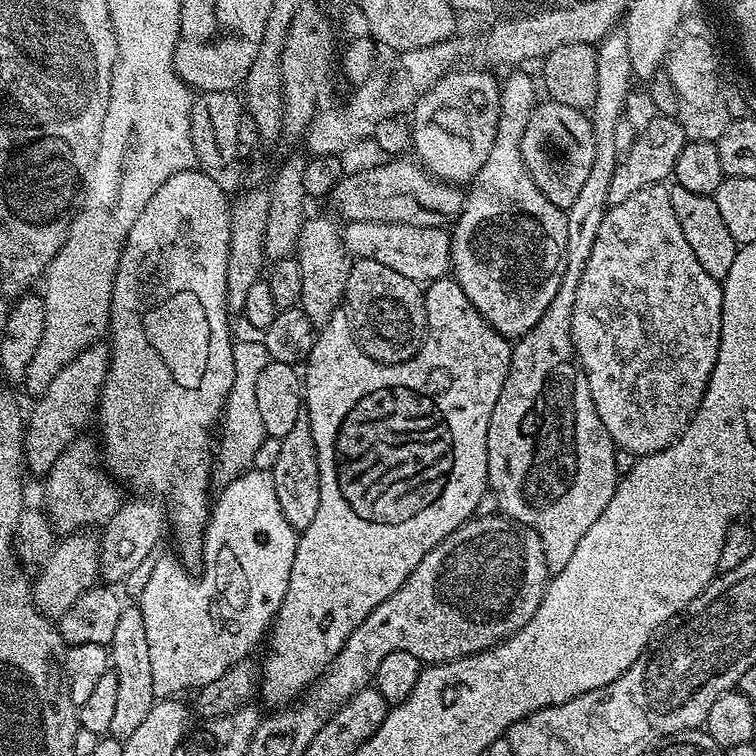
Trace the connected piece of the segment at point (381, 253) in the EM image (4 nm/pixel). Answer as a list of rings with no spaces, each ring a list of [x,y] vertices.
[[[386,222],[345,223],[342,228],[344,247],[353,257],[382,262],[390,270],[417,282],[431,282],[447,277],[452,262],[452,237],[444,228],[423,228]]]

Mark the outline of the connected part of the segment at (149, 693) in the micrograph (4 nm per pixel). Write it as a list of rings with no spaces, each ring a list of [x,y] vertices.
[[[121,607],[114,638],[110,645],[110,664],[118,678],[118,698],[107,735],[118,741],[125,741],[142,726],[146,714],[150,714],[158,697],[154,694],[154,678],[150,671],[150,646],[146,643],[146,622],[142,622],[139,607]]]

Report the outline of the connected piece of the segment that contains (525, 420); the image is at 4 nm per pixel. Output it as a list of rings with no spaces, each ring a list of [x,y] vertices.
[[[613,30],[604,40],[595,45],[598,58],[598,95],[590,109],[592,133],[594,134],[594,166],[587,176],[578,198],[566,209],[566,267],[562,274],[562,286],[558,286],[558,294],[554,294],[554,302],[546,306],[546,314],[538,318],[538,326],[531,328],[524,336],[512,344],[512,361],[506,374],[506,382],[502,386],[502,394],[498,394],[498,402],[494,402],[494,414],[490,414],[488,423],[488,487],[491,495],[496,495],[496,504],[501,513],[510,520],[517,520],[542,538],[542,550],[546,558],[549,573],[562,571],[566,562],[574,555],[578,542],[582,542],[582,534],[598,522],[602,510],[614,498],[618,471],[616,472],[616,455],[618,449],[606,426],[602,426],[602,418],[598,418],[598,410],[594,410],[594,398],[590,394],[590,386],[584,377],[572,345],[572,315],[574,314],[574,298],[578,294],[578,282],[582,282],[582,270],[586,270],[594,240],[602,226],[604,217],[608,215],[610,205],[610,178],[618,163],[618,153],[614,148],[614,129],[618,118],[624,115],[626,94],[634,87],[634,77],[630,64],[629,47],[626,46],[626,34],[623,30]]]

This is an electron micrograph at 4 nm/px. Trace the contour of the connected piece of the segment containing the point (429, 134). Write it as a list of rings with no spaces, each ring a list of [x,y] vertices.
[[[471,67],[445,72],[410,112],[411,147],[419,163],[433,176],[457,186],[471,182],[482,170],[498,130],[501,81],[483,67]]]

